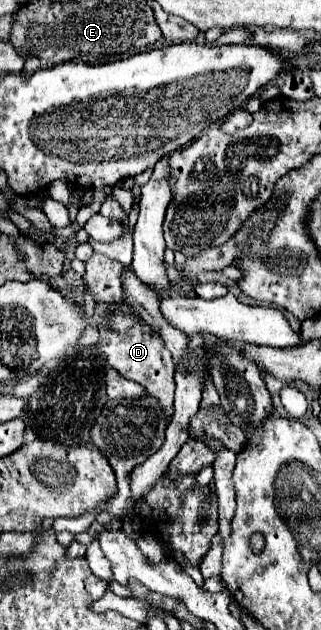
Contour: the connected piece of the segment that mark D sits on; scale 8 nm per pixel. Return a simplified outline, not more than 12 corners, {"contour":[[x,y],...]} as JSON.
{"contour":[[149,325],[100,331],[109,367],[141,383],[173,419],[175,365]]}

